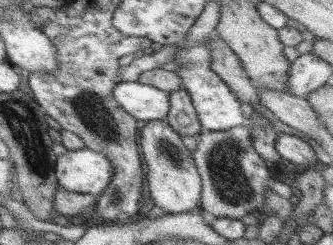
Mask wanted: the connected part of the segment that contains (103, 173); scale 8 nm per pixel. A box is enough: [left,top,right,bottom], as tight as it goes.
[55,147,113,196]

